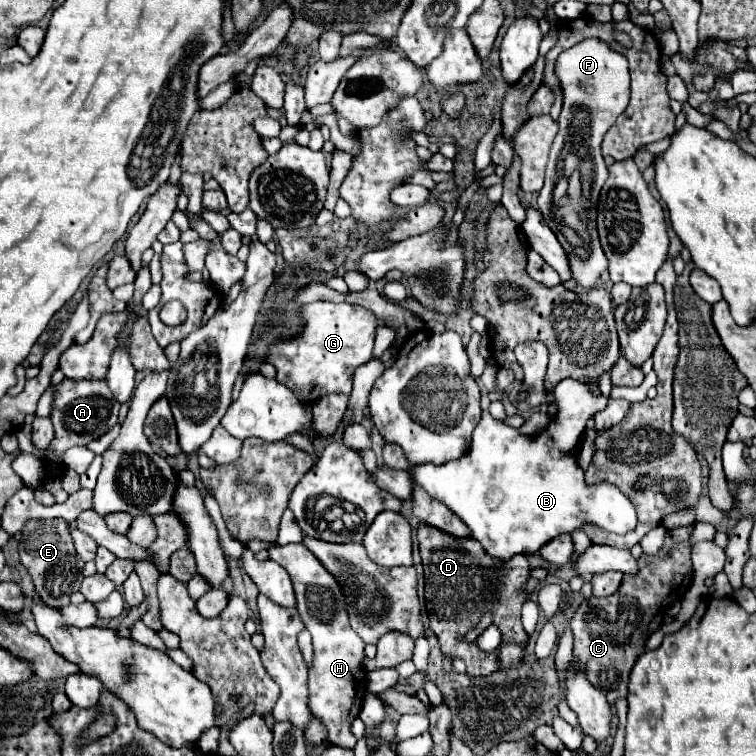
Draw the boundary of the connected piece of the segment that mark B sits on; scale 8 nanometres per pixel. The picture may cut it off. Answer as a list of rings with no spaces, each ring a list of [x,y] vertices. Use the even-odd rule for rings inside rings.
[[[566,379],[566,381],[560,381],[560,383],[556,385],[556,389],[554,389],[554,401],[558,403],[558,413],[556,413],[556,417],[552,417],[550,425],[548,425],[542,433],[538,433],[538,435],[522,435],[518,429],[506,425],[504,421],[494,419],[494,417],[490,415],[490,411],[482,411],[482,419],[480,419],[480,423],[476,425],[476,429],[474,429],[474,433],[472,433],[472,447],[470,447],[470,451],[468,451],[464,457],[454,459],[454,461],[448,461],[448,463],[444,463],[444,465],[434,465],[434,463],[412,463],[412,465],[410,465],[410,477],[412,477],[412,481],[414,481],[416,485],[420,485],[426,493],[430,493],[430,497],[434,497],[436,501],[444,503],[454,515],[458,515],[458,517],[462,519],[462,523],[470,529],[472,537],[478,539],[478,541],[482,543],[482,547],[484,547],[492,557],[498,557],[500,561],[504,561],[506,557],[512,557],[512,555],[516,555],[516,553],[538,553],[538,549],[540,549],[546,541],[550,541],[552,537],[558,537],[560,533],[572,533],[574,529],[582,527],[582,523],[586,523],[586,521],[596,523],[596,525],[600,525],[600,527],[604,527],[606,531],[612,531],[612,533],[628,533],[628,531],[632,531],[632,529],[636,527],[636,513],[634,513],[634,505],[630,505],[630,499],[628,499],[626,495],[622,495],[622,493],[618,491],[618,487],[614,487],[614,485],[610,485],[610,483],[586,485],[586,481],[584,481],[584,471],[582,471],[582,467],[578,465],[576,455],[574,455],[574,451],[576,451],[576,447],[578,447],[578,443],[580,443],[580,437],[582,437],[582,433],[584,433],[584,429],[586,429],[586,421],[588,421],[596,411],[604,409],[606,403],[608,403],[608,399],[606,399],[604,395],[594,397],[580,381]]]

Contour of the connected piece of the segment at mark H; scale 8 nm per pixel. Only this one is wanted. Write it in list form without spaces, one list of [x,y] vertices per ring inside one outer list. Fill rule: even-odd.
[[[302,543],[270,547],[270,559],[286,567],[286,571],[290,573],[296,593],[296,609],[300,613],[302,623],[312,635],[314,653],[312,653],[312,663],[308,667],[310,709],[314,717],[318,717],[328,729],[330,743],[342,745],[344,749],[354,749],[356,737],[352,735],[350,725],[360,715],[362,699],[366,693],[368,671],[362,667],[364,665],[362,661],[366,659],[364,643],[350,627],[342,585]]]

